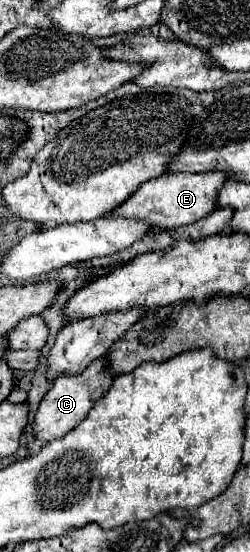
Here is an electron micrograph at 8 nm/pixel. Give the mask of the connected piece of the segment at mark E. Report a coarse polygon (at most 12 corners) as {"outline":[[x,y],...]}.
{"outline":[[223,172],[147,180],[109,216],[171,230],[215,210]]}

